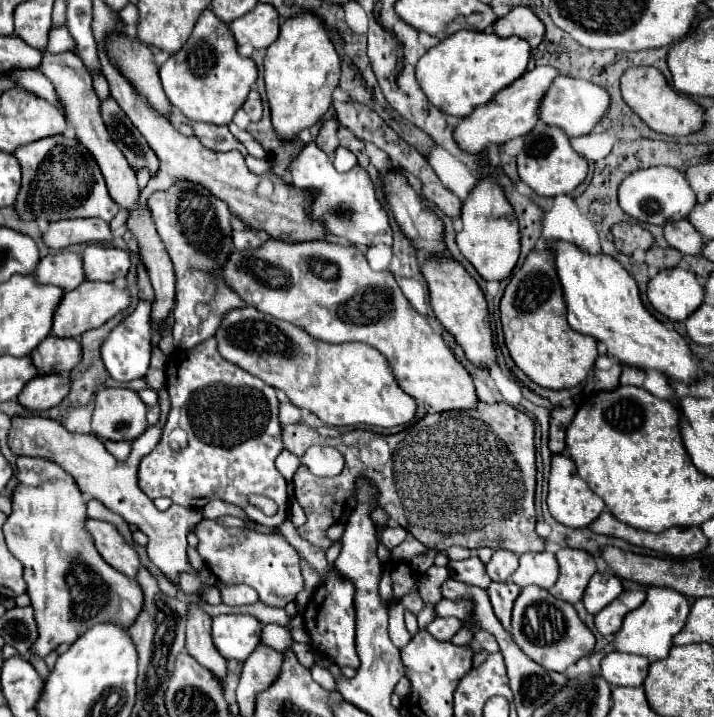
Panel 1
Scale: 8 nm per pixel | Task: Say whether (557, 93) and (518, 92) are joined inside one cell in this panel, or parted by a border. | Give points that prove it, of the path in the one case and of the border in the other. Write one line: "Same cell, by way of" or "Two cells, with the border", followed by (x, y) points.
Two cells, with the border (539, 121), (537, 111), (540, 100), (542, 100), (544, 94), (547, 94), (552, 80), (559, 76), (559, 74)

